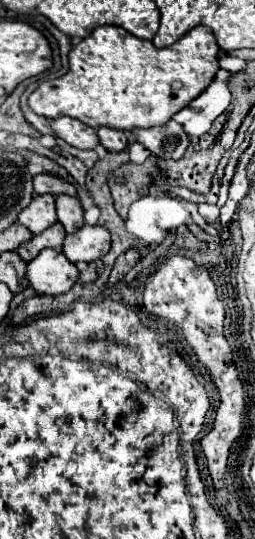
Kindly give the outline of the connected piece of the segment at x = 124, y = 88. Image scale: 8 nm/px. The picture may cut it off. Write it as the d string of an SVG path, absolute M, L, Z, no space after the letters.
M98 26L88 38L76 44L70 50L70 70L56 80L42 82L28 98L30 108L46 118L60 118L72 116L82 120L92 128L108 126L118 130L132 130L132 128L152 128L168 122L178 110L188 106L206 86L214 80L218 66L218 42L210 28L198 26L192 28L184 38L174 42L168 48L156 48L148 40L140 40L134 34L126 32L120 26Z

